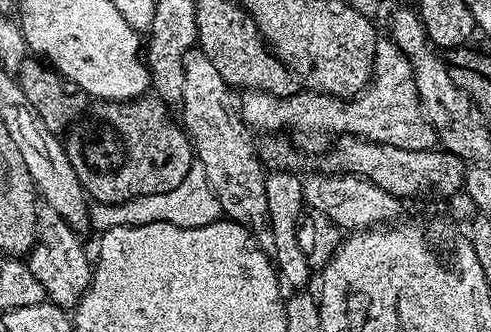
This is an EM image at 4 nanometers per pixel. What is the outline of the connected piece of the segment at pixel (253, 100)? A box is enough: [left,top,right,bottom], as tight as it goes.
[238,39,434,149]

